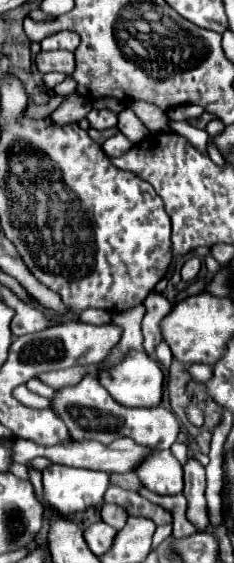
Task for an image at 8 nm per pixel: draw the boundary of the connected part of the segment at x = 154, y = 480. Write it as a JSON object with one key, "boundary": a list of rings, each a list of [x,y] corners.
{"boundary":[[[156,450],[154,454],[150,454],[150,458],[146,458],[142,466],[138,466],[136,474],[148,490],[160,496],[176,496],[184,488],[182,466],[170,450]]]}

